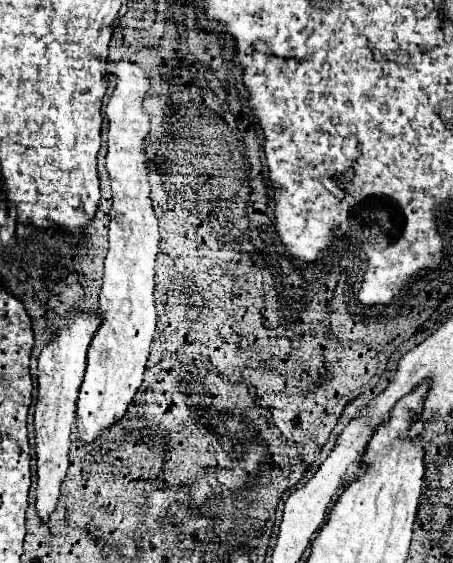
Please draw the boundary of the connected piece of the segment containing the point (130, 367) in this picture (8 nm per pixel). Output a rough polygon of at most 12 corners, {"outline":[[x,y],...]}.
{"outline":[[148,74],[106,104],[110,248],[78,394],[92,444],[128,410],[156,330]]}

